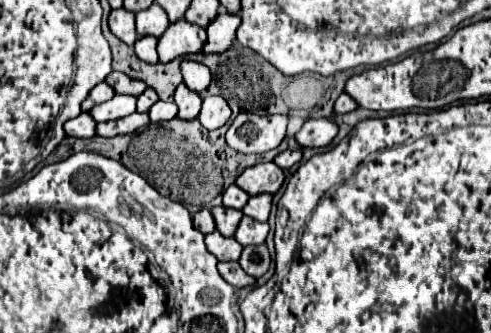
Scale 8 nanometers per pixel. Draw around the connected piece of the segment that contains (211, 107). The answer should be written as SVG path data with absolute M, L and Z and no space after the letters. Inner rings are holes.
M205 96L203 98L199 122L207 130L217 130L217 128L225 126L229 116L231 116L231 108L229 108L229 104L225 104L225 98L221 98L221 96Z

